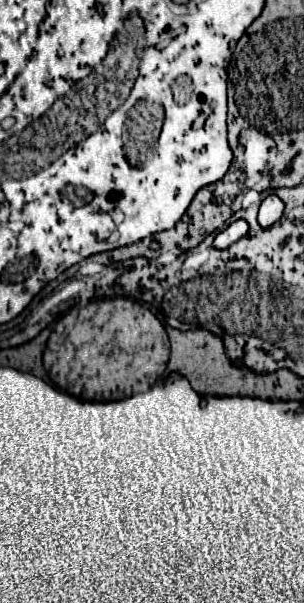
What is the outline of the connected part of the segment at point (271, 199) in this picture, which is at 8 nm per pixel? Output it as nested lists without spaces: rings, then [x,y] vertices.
[[[270,193],[262,205],[260,205],[260,213],[258,213],[258,223],[262,227],[270,227],[272,223],[276,223],[280,217],[282,217],[282,211],[284,211],[284,203],[280,201],[278,195]]]

